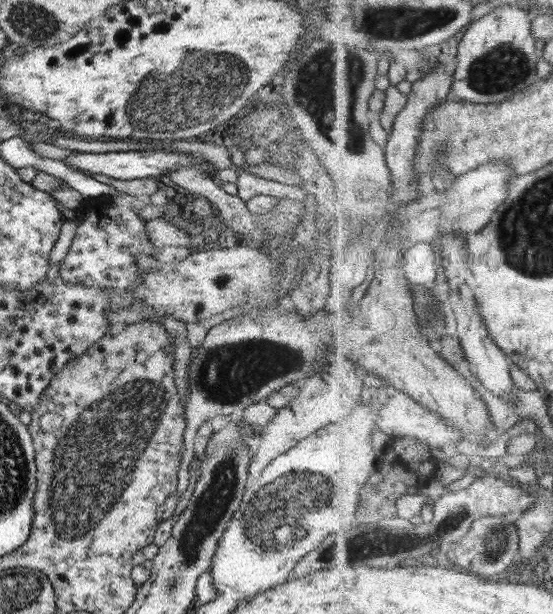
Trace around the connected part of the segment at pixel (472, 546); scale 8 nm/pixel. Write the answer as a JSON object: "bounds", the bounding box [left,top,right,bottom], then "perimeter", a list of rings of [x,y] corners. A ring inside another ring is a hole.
{"bounds":[443,516,520,579],"perimeter":[[[503,516],[485,517],[476,520],[468,534],[457,544],[443,550],[443,556],[449,556],[458,568],[479,575],[481,578],[492,579],[497,574],[508,572],[512,563],[520,553],[520,535],[518,523],[511,523]]]}

